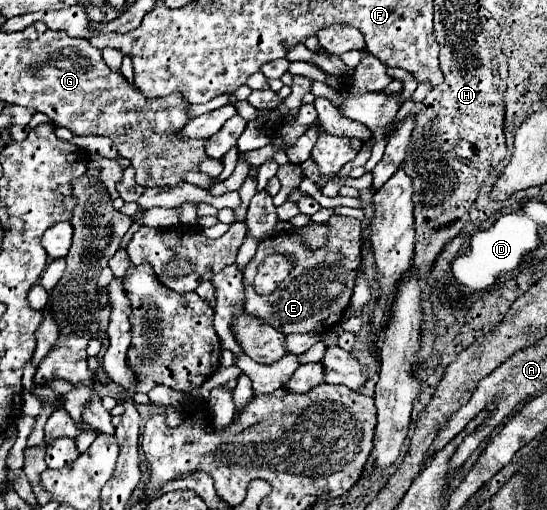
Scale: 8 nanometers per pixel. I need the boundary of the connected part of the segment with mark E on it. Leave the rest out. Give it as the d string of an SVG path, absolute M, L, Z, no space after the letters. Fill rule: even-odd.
M332 216L328 222L328 240L322 248L308 248L304 246L298 232L288 236L276 236L266 238L258 244L258 252L250 266L244 270L244 310L248 314L254 314L270 326L274 326L282 334L294 334L294 332L326 332L332 330L340 320L344 310L350 304L354 278L358 274L358 266L362 262L360 248L362 248L362 224L358 218L346 218L346 216ZM270 254L288 254L296 260L294 270L290 276L278 286L278 290L270 296L260 296L254 292L252 280L254 270L262 264L262 260Z

